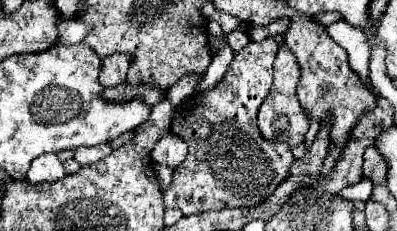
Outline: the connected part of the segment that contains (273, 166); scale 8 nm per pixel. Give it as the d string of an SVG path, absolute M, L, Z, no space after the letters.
M273 37L249 43L233 55L227 73L211 91L193 93L175 109L171 133L189 143L191 151L173 171L171 185L163 193L167 207L177 207L183 215L225 207L255 207L285 181L293 163L289 145L269 143L257 129L257 109L271 89L277 49Z

